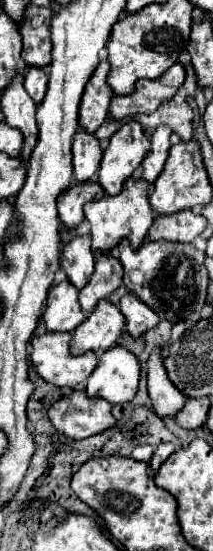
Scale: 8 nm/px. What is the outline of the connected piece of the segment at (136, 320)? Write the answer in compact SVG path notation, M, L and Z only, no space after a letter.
M127 293L121 299L121 313L127 319L125 331L131 333L133 337L143 335L145 331L153 329L159 323L159 315L147 303L143 303L139 297L135 297L133 293Z

